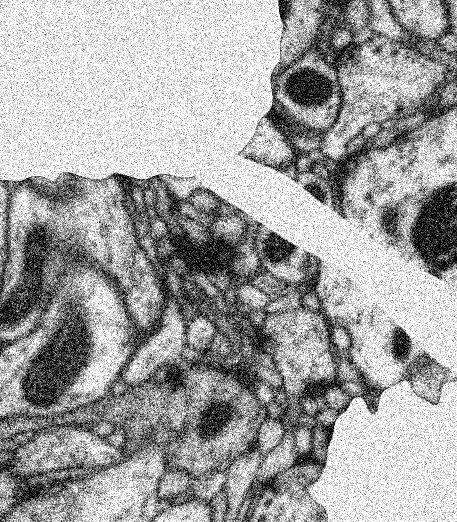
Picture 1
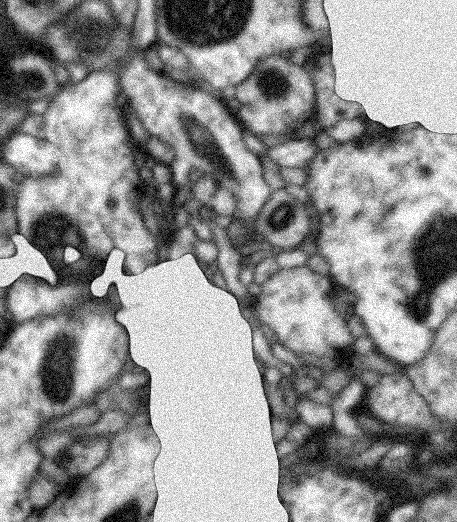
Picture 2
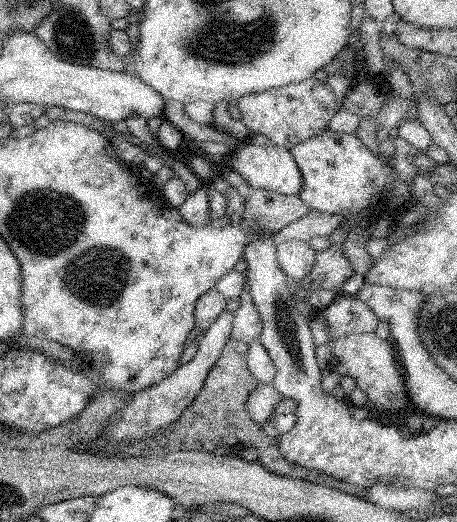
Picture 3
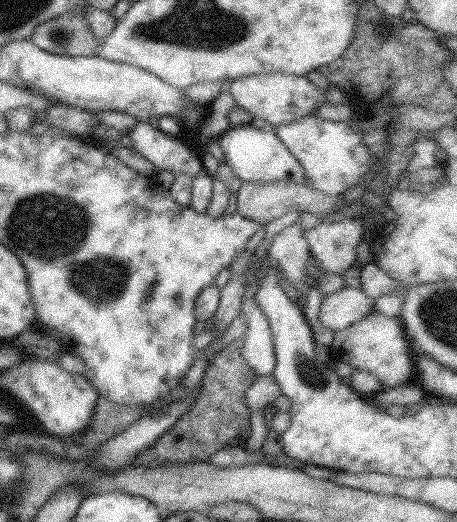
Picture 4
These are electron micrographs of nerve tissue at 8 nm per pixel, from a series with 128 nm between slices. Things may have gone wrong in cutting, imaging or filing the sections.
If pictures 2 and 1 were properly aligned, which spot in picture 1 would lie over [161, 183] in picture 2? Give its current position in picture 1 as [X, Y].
[152, 205]

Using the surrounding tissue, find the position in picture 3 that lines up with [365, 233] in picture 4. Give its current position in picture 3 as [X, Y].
[368, 241]

